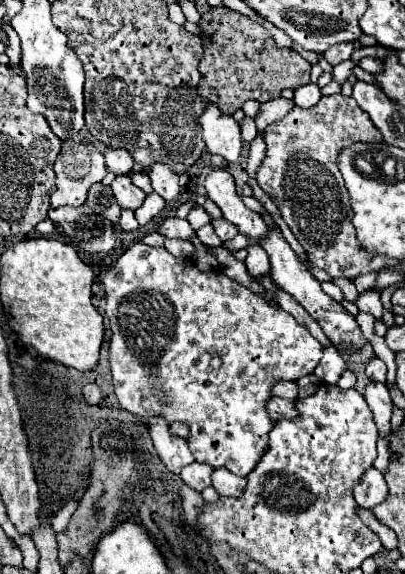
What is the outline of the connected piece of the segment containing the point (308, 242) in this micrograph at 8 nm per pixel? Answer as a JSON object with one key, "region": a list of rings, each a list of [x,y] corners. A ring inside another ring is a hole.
{"region":[[[332,94],[322,96],[320,102],[310,108],[294,106],[282,120],[272,122],[264,130],[264,140],[268,152],[262,168],[258,168],[258,184],[280,208],[296,240],[308,252],[310,262],[326,270],[332,278],[352,278],[360,272],[372,272],[372,268],[380,268],[380,264],[388,264],[388,260],[368,260],[368,256],[360,252],[350,222],[350,196],[336,164],[338,152],[348,144],[382,142],[380,132],[356,100]]]}

